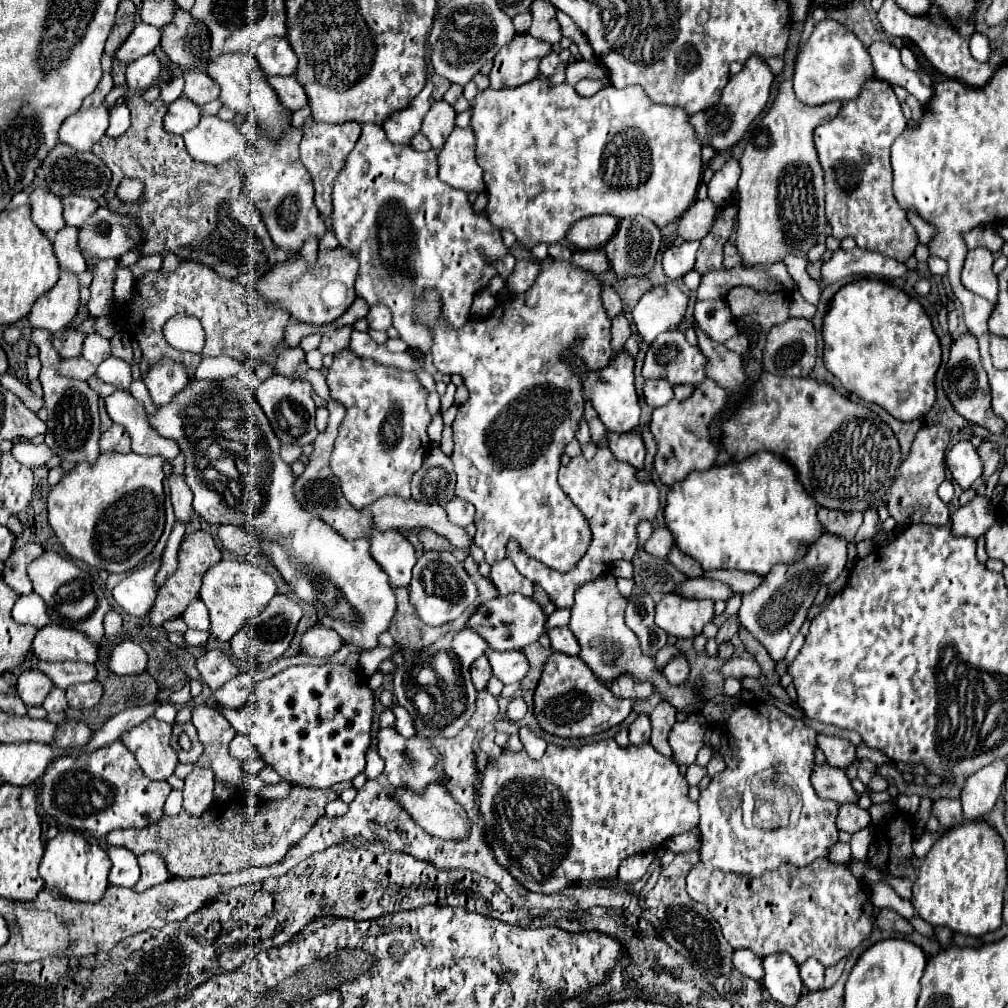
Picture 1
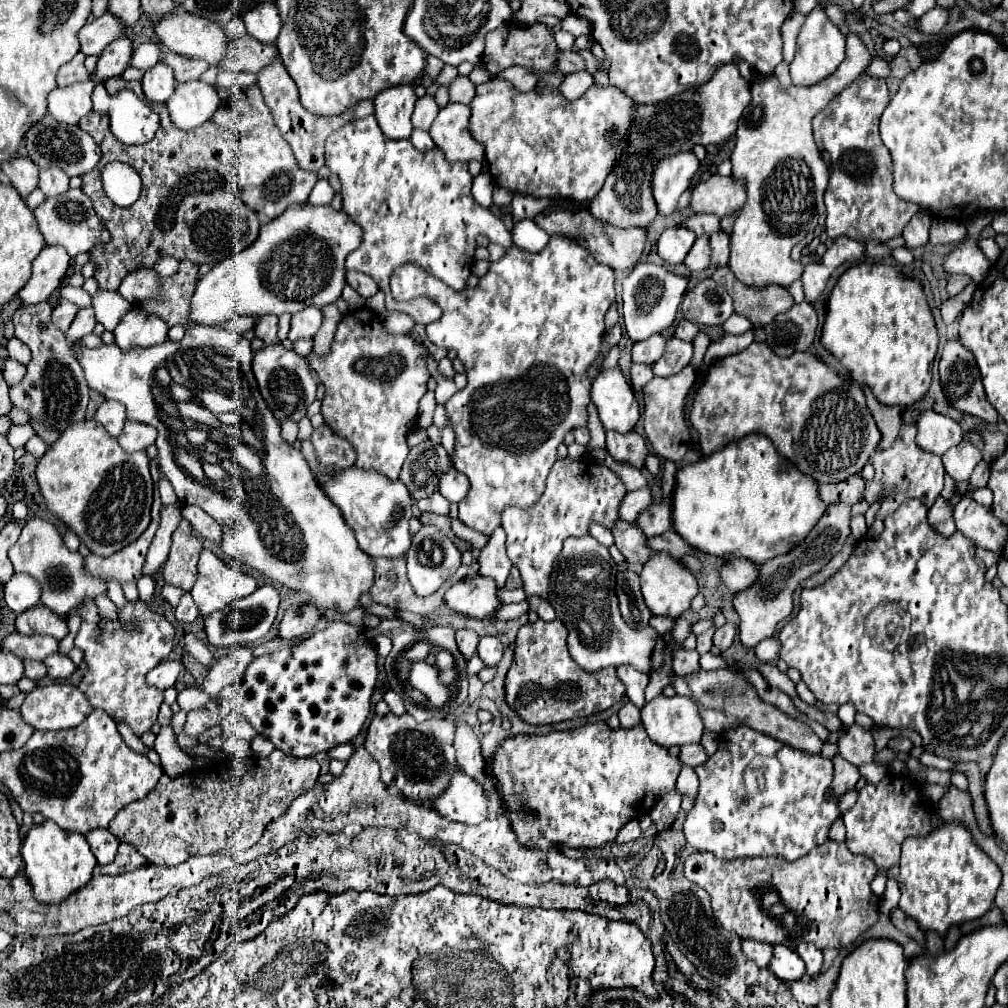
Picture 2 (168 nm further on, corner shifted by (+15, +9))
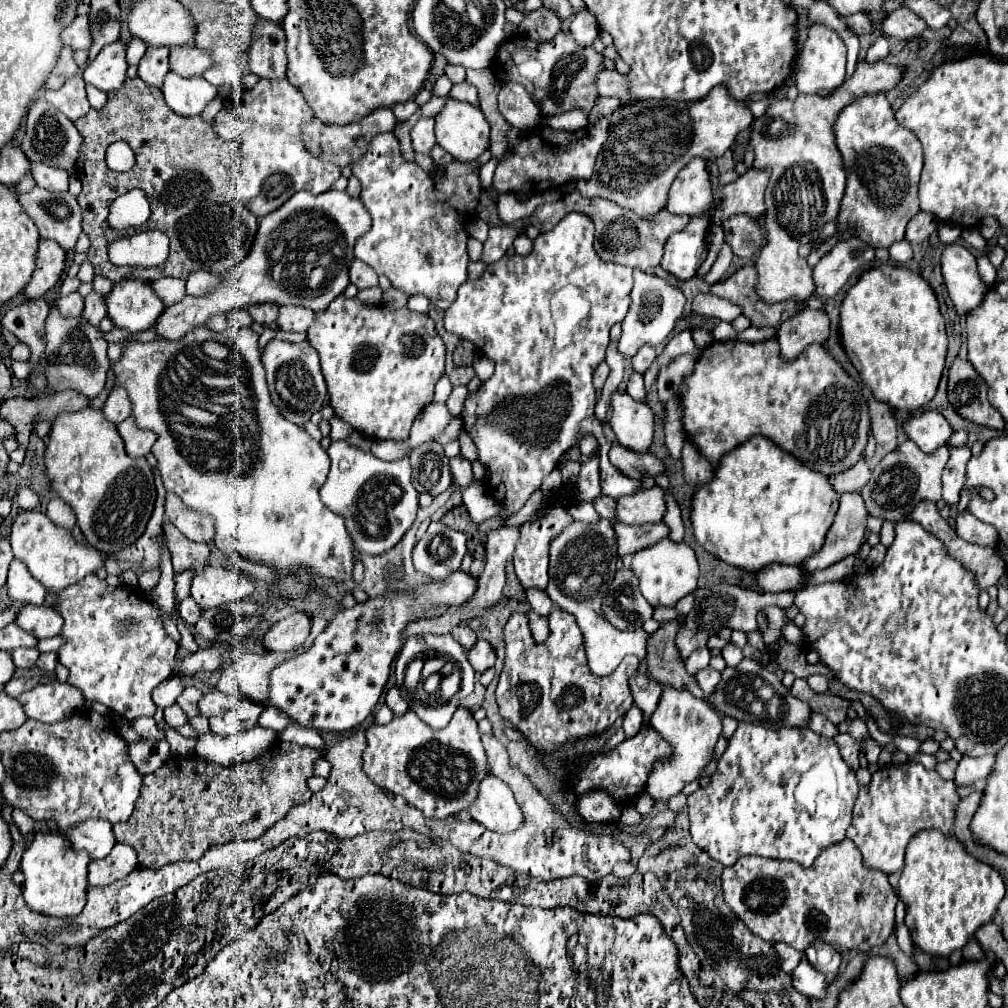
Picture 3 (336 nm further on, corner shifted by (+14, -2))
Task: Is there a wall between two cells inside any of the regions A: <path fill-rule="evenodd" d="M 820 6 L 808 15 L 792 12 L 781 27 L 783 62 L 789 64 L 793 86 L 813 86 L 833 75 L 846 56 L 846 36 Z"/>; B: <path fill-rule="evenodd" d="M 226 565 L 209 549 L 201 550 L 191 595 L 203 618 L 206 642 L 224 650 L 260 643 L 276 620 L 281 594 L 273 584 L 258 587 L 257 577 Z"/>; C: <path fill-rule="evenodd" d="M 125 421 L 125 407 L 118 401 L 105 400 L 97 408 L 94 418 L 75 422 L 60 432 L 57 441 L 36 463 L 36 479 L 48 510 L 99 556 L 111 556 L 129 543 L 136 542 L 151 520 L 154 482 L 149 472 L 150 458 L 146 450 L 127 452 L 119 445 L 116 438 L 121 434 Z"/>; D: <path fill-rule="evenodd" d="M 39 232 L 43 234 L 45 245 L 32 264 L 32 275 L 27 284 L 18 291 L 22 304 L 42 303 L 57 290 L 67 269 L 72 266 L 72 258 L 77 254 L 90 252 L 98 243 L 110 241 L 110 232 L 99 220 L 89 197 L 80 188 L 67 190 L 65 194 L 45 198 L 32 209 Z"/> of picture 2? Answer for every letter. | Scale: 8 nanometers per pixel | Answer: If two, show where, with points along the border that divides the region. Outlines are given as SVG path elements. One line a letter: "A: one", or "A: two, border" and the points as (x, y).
A: two, border (806, 15), (797, 35), (795, 51), (789, 64)
B: two, border (258, 587), (248, 595), (236, 598), (223, 608), (209, 613), (204, 618)
C: two, border (93, 418), (104, 429), (115, 438)
D: two, border (45, 244), (61, 245), (72, 257)

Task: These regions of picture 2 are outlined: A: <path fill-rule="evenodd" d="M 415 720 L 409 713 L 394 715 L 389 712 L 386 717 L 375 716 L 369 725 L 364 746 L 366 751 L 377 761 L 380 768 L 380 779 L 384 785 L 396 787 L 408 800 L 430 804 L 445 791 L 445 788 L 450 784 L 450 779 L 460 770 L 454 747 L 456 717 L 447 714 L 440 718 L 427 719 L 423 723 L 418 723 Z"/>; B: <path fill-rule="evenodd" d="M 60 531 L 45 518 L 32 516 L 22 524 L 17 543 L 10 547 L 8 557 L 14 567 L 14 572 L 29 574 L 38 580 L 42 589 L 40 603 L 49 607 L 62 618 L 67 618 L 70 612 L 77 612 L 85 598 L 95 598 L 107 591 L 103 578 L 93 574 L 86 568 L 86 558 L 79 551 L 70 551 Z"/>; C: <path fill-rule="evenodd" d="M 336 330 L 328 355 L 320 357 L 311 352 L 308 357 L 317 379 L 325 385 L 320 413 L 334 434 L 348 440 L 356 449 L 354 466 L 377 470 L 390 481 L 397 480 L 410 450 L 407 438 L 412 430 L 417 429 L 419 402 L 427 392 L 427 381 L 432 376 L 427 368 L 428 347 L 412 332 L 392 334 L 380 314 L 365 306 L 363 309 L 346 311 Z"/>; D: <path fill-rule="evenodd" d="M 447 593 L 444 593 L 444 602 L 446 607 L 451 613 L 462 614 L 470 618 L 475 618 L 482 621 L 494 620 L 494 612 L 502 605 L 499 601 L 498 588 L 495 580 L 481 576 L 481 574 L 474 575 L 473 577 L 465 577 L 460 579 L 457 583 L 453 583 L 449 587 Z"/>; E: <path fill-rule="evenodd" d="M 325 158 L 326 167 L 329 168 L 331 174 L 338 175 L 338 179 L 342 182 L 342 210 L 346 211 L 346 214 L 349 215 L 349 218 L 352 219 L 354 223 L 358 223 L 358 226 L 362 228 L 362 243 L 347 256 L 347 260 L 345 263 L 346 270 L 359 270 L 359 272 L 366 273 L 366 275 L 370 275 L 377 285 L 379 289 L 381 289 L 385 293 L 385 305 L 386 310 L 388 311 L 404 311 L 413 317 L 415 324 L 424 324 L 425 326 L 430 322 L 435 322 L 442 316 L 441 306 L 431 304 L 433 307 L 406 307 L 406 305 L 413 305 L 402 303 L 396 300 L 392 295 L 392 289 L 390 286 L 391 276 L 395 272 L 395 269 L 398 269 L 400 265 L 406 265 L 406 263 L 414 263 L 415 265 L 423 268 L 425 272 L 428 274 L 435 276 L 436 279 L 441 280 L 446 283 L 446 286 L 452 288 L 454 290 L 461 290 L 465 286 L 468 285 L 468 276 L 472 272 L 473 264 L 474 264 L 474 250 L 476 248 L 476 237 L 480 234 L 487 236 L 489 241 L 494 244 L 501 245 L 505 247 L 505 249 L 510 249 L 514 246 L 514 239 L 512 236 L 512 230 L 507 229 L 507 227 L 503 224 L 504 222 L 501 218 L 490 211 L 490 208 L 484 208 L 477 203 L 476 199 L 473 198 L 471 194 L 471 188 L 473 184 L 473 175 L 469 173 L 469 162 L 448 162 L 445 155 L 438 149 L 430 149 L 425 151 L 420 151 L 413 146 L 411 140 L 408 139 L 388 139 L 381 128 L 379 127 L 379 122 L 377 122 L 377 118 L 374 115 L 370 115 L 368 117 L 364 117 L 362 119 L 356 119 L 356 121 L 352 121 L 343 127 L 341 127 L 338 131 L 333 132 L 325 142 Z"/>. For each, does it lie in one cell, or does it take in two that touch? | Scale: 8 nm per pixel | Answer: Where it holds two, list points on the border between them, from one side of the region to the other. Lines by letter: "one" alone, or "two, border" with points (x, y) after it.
A: one
B: one
C: one
D: one
E: one

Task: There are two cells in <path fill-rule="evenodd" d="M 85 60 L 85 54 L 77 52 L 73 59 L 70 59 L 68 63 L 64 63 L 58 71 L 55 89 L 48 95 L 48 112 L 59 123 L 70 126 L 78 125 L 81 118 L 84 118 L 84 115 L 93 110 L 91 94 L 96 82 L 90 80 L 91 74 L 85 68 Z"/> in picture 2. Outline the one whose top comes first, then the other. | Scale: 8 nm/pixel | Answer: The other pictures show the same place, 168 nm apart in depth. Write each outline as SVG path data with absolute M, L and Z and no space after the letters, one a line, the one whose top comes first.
M77 52L73 59L70 59L68 63L64 63L58 71L56 86L66 87L71 83L90 80L91 74L85 68L85 60L85 54Z
M92 80L71 83L66 87L55 86L48 95L48 112L59 123L78 125L84 115L93 110L91 94L96 82Z

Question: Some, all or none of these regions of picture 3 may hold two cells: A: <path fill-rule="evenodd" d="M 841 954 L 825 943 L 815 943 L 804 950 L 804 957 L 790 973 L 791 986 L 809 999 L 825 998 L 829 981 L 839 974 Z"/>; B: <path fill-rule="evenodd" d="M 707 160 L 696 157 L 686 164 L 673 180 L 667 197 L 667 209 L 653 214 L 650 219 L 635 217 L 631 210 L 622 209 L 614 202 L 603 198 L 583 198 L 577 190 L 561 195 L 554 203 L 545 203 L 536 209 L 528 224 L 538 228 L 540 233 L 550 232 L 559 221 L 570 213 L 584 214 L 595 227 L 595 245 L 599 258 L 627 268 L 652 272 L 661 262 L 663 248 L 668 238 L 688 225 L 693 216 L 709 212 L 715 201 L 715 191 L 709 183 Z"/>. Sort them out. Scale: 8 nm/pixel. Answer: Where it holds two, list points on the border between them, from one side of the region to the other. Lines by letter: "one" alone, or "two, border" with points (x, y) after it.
A: two, border (804, 956), (816, 970), (828, 981)
B: two, border (666, 209), (671, 213), (686, 213), (692, 217)

